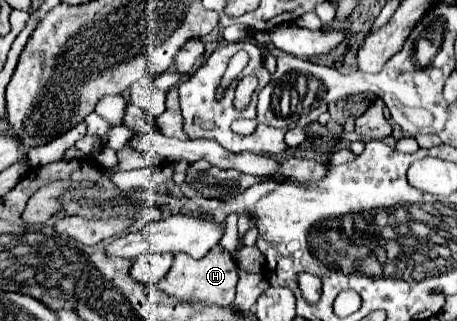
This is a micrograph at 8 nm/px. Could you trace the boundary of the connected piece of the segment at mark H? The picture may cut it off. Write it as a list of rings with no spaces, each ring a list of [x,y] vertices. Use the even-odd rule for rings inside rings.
[[[214,245],[202,259],[192,259],[184,253],[174,255],[172,269],[166,277],[162,277],[156,285],[156,291],[166,293],[174,301],[190,301],[190,303],[206,303],[206,305],[232,305],[236,293],[236,265],[230,259],[230,253]]]

